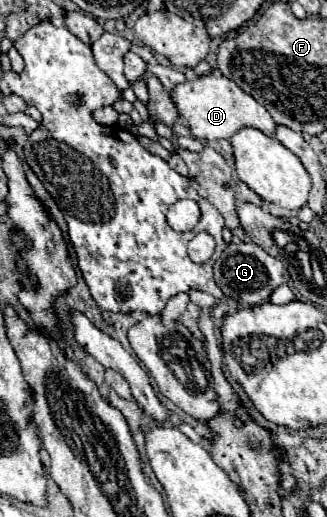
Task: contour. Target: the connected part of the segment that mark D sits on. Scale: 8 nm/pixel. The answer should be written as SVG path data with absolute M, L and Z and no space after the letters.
M204 75L194 81L186 81L174 87L172 99L182 117L188 119L188 127L192 135L200 141L214 141L214 139L228 139L242 127L260 129L264 135L274 135L276 123L268 115L266 107L260 105L252 95L244 93L234 81L222 75Z

